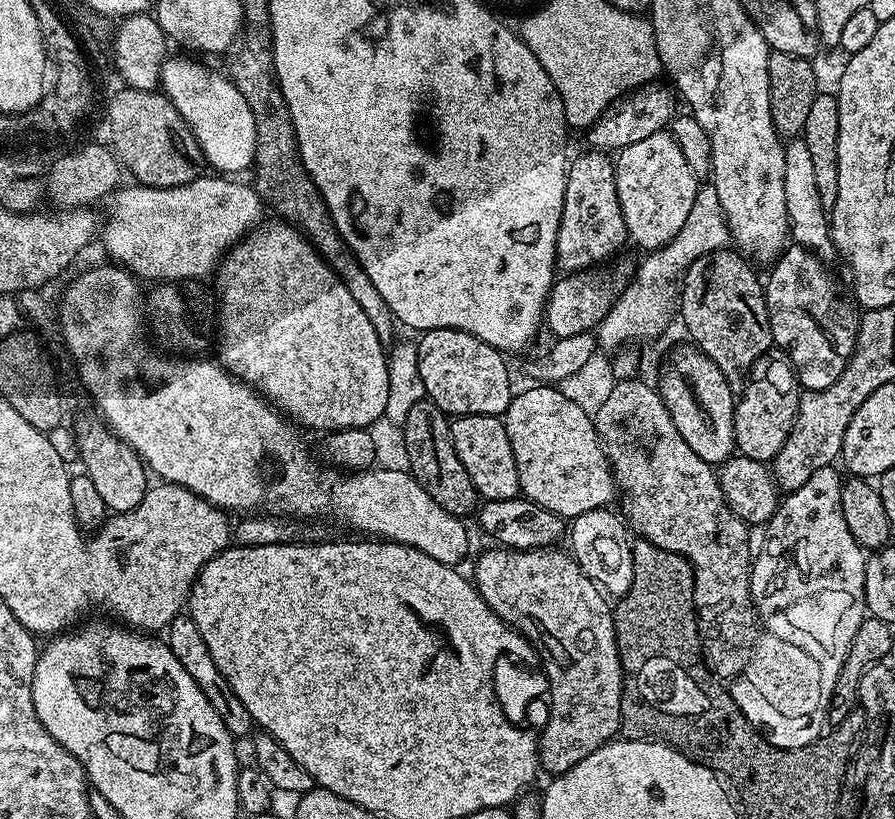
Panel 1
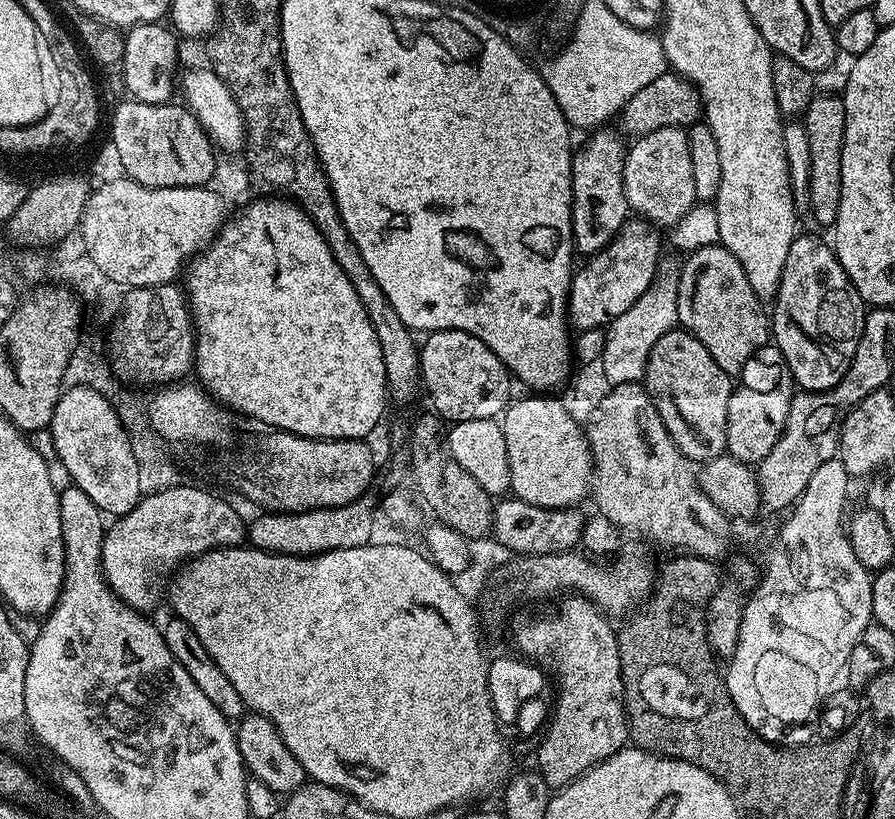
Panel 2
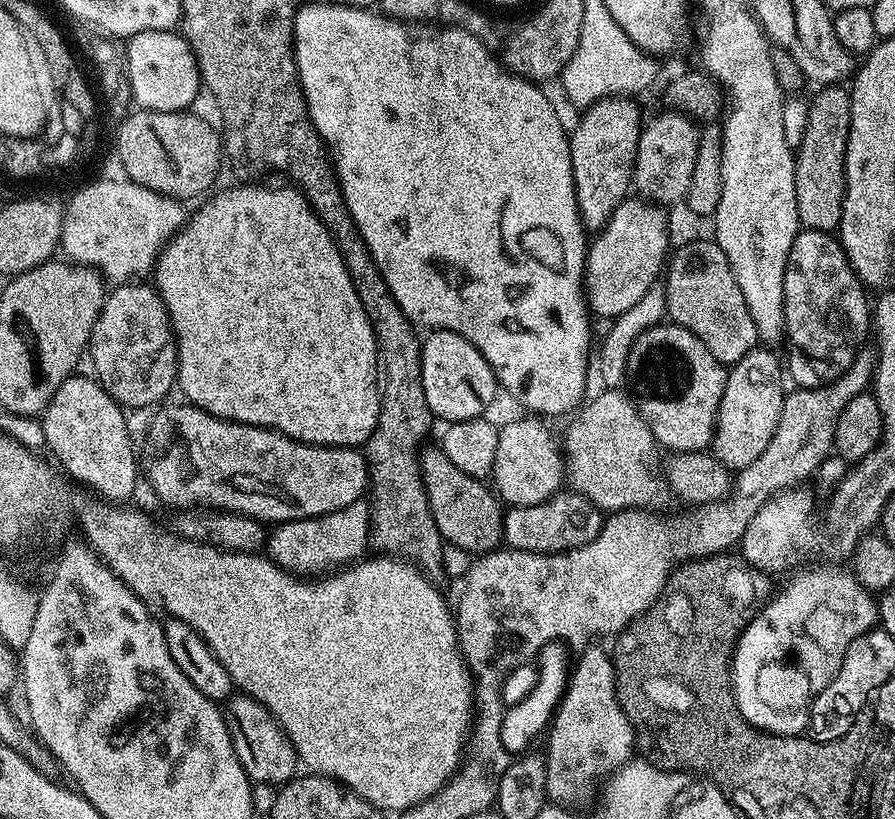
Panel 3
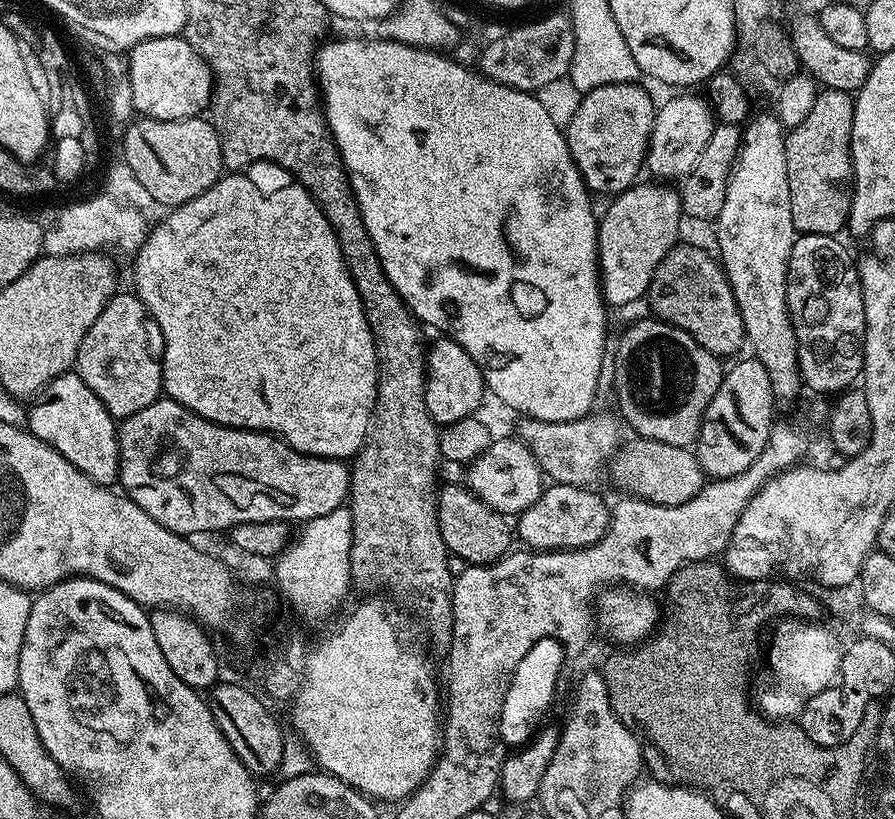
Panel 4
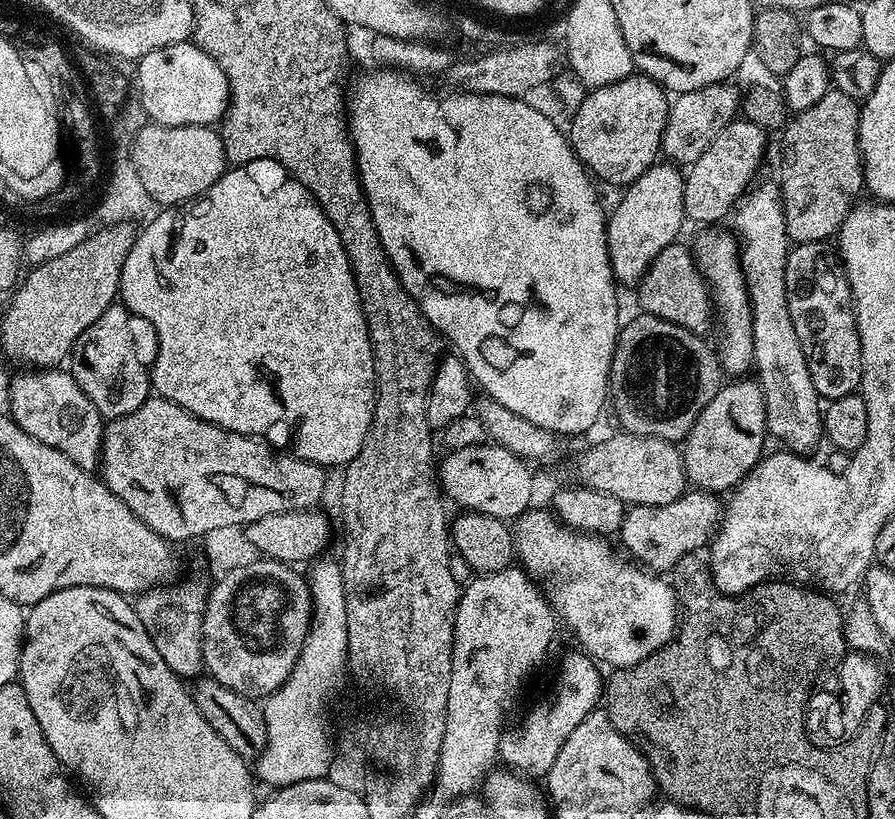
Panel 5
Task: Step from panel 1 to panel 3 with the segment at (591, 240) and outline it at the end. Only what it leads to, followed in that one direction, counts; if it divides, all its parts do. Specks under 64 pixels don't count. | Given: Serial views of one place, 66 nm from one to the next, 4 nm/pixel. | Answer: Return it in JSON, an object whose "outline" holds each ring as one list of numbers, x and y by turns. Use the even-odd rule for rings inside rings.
{"outline":[[611,96,579,113,576,129,571,129,568,145,574,174,574,190,580,220,589,233,599,234,610,222,610,214,629,195,634,184,636,151,642,131,640,108,635,99]]}

